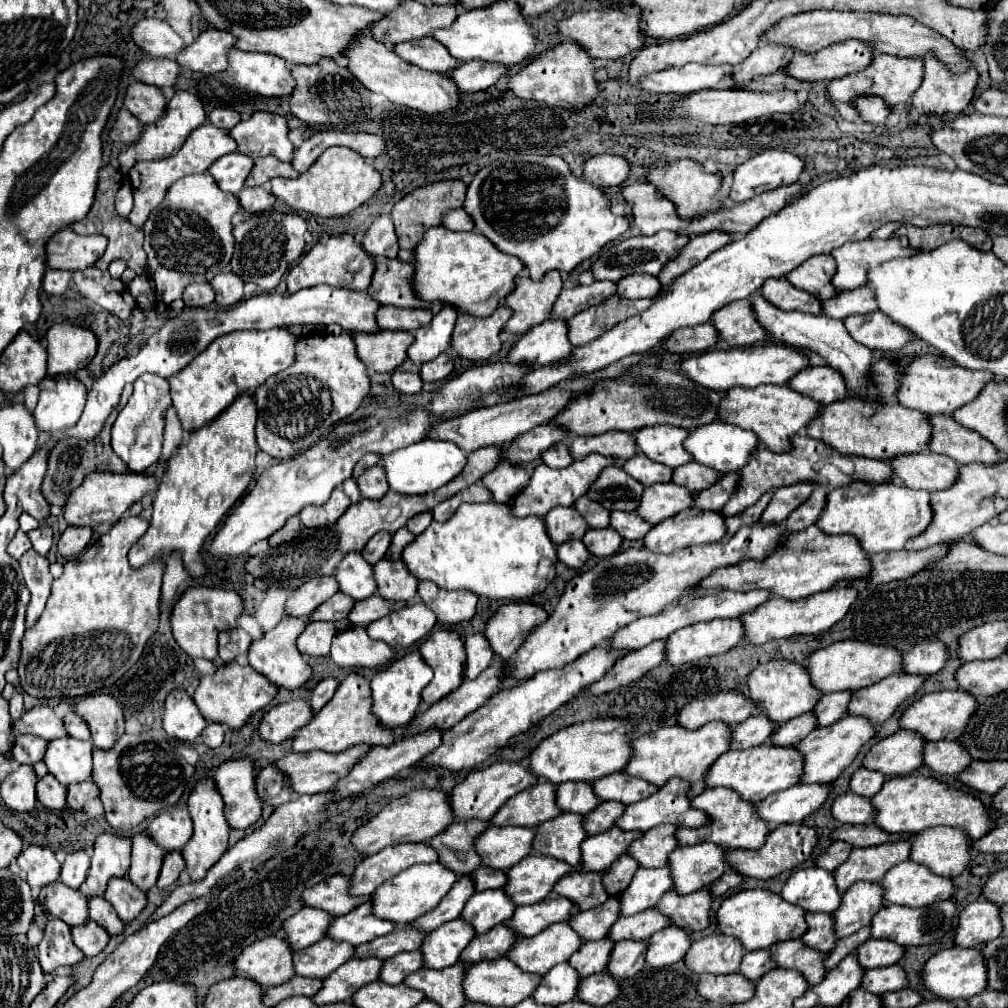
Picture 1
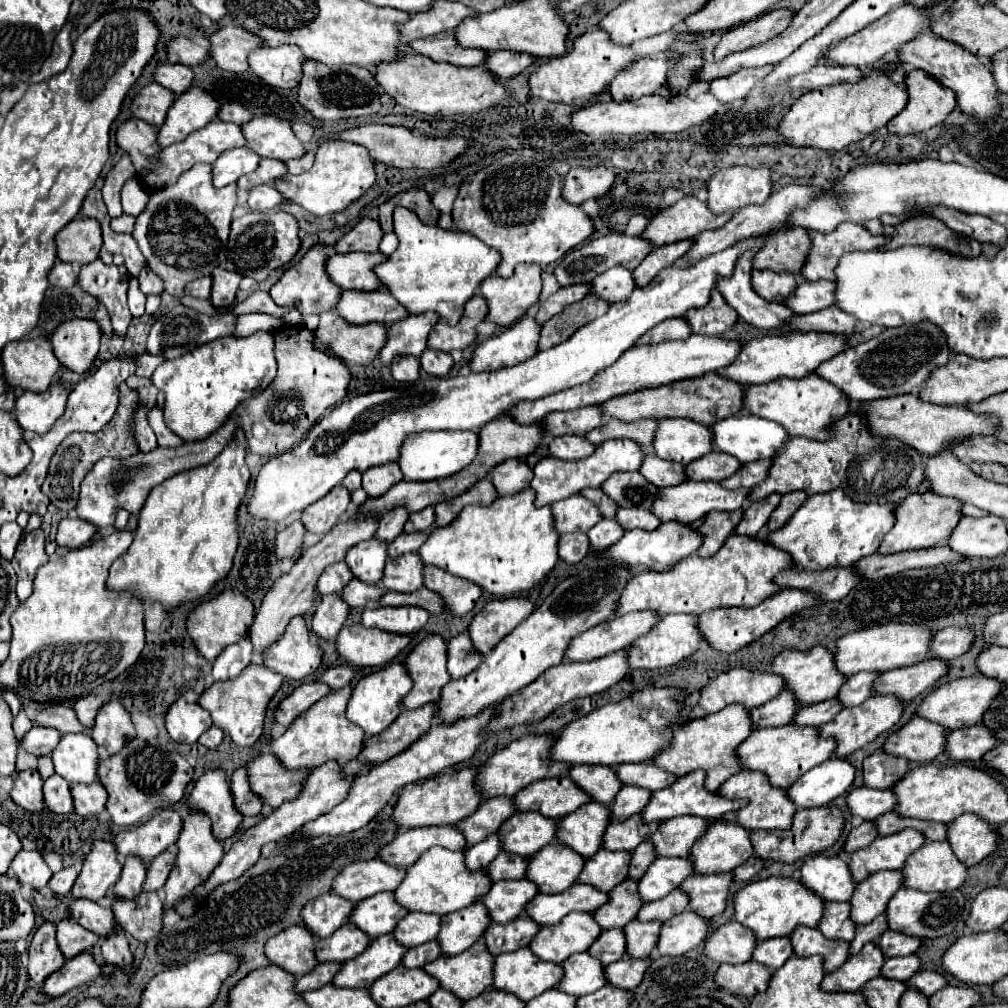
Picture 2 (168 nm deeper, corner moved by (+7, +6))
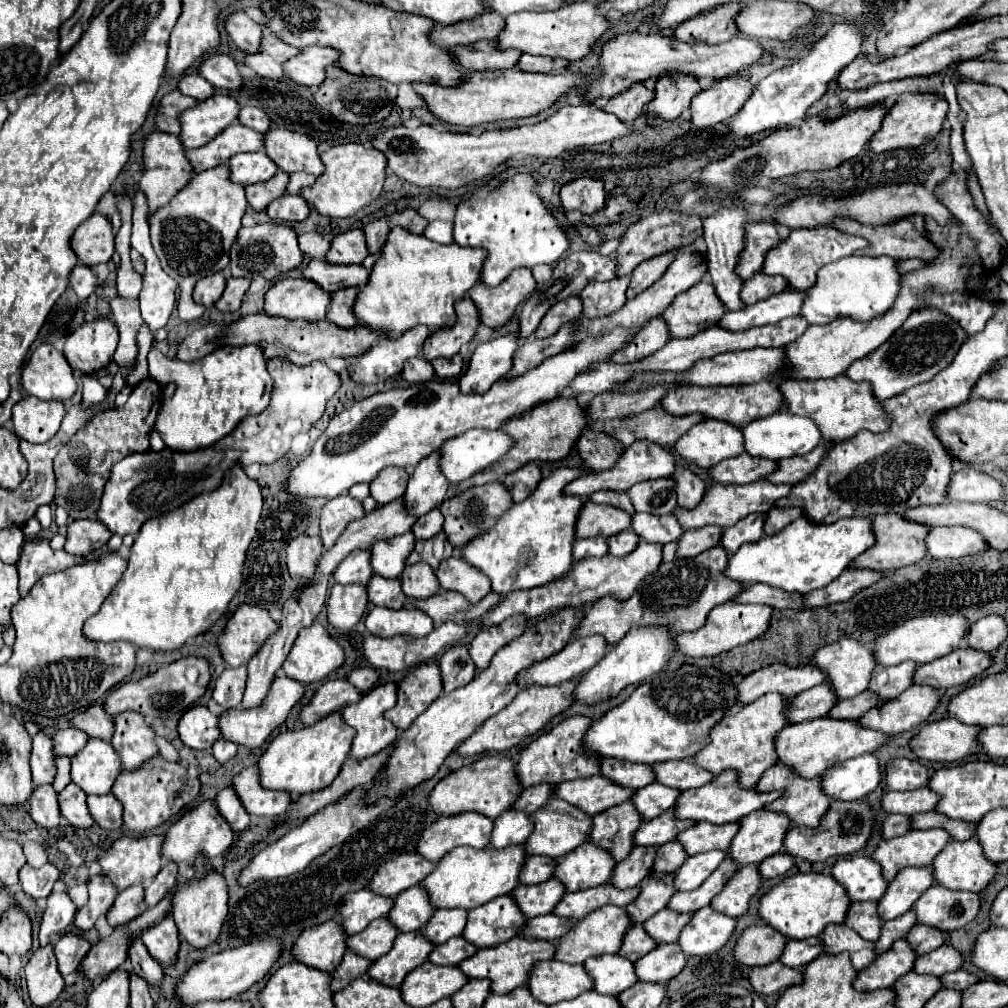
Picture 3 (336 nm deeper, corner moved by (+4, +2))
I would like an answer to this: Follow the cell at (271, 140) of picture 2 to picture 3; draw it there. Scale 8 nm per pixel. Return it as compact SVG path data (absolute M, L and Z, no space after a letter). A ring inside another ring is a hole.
M271 128L263 134L263 146L267 156L287 174L303 170L319 176L323 172L317 144L309 136L285 128Z

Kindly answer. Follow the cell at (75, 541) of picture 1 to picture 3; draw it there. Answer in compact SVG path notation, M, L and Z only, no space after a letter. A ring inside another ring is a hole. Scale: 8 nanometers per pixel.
M73 520L67 526L67 542L65 548L69 554L75 556L87 556L93 550L99 550L107 540L111 538L111 532L97 520Z

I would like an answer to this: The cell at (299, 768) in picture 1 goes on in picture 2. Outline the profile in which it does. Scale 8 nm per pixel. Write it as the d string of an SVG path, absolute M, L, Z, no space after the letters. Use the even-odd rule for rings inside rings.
M272 754L258 756L246 766L246 770L250 790L270 808L278 808L286 798L296 798L304 786L304 774L308 774L308 770L284 770Z

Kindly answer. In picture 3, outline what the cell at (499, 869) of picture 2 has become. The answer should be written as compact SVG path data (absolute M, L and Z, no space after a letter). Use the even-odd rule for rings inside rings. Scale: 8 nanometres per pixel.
M527 856L519 874L521 884L541 884L553 876L555 860L547 856Z

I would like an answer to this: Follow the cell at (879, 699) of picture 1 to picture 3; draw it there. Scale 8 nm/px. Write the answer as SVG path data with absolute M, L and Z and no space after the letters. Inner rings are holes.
M959 648L935 662L923 664L913 674L913 684L935 686L937 690L947 690L951 686L967 684L971 678L983 674L991 664L991 658L981 650Z

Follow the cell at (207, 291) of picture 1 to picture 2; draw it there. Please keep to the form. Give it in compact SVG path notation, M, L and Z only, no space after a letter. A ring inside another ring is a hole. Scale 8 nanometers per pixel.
M210 276L192 280L192 282L186 286L186 294L196 296L196 298L210 298L210 290L212 290L212 278L210 278Z

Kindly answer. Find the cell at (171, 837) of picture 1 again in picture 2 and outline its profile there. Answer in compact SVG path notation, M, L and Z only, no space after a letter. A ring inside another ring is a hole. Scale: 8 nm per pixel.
M160 810L146 824L118 832L114 838L114 846L122 856L138 856L144 862L150 862L172 844L176 844L180 830L180 814L176 810Z

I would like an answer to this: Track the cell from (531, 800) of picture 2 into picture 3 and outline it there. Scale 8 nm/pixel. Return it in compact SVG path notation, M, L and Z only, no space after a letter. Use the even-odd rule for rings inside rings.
M591 776L581 780L569 780L555 786L555 794L561 800L571 802L573 806L579 806L585 814L599 814L611 806L623 804L631 798L631 788L615 786L611 780L603 776Z

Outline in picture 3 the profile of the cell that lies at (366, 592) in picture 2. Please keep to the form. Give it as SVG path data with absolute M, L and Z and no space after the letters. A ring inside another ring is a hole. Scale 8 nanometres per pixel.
M373 576L371 582L365 586L367 588L367 598L371 604L375 606L383 606L383 608L403 608L405 604L405 594L401 590L401 580L387 580L381 576Z

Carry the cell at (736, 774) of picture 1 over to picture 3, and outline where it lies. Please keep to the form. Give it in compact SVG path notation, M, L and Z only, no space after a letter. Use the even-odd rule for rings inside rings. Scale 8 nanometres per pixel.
M817 718L801 724L789 724L775 736L775 748L779 762L795 770L801 778L817 778L821 776L829 766L861 756L865 752L877 750L881 744L885 744L889 736L861 728L857 722L849 720L831 720L831 718Z

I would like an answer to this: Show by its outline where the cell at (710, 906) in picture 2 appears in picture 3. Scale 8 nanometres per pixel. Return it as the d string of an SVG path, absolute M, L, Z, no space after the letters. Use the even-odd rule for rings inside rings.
M755 864L741 866L731 880L727 880L727 886L711 900L711 906L727 916L741 916L747 912L749 898L757 892L761 886L761 876L757 872Z

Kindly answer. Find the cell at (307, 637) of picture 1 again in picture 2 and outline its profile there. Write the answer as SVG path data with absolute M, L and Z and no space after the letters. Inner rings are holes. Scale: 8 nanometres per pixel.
M326 594L320 598L320 604L312 616L312 632L324 640L336 640L348 614L350 606L340 594Z

